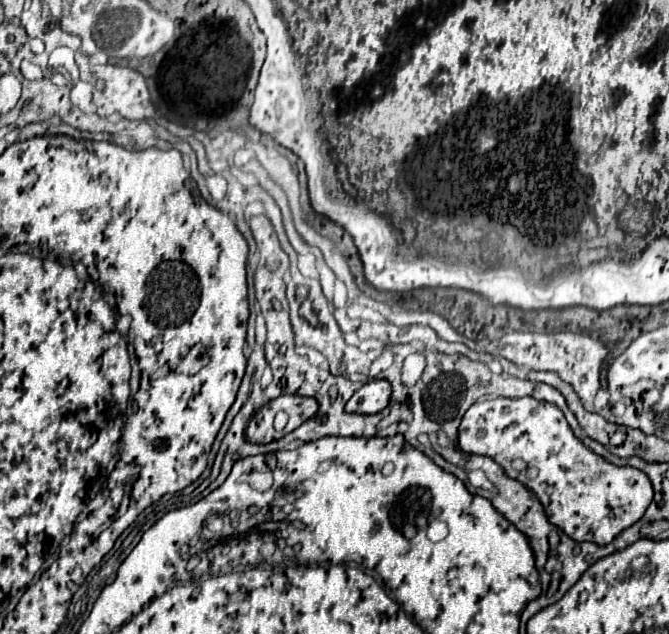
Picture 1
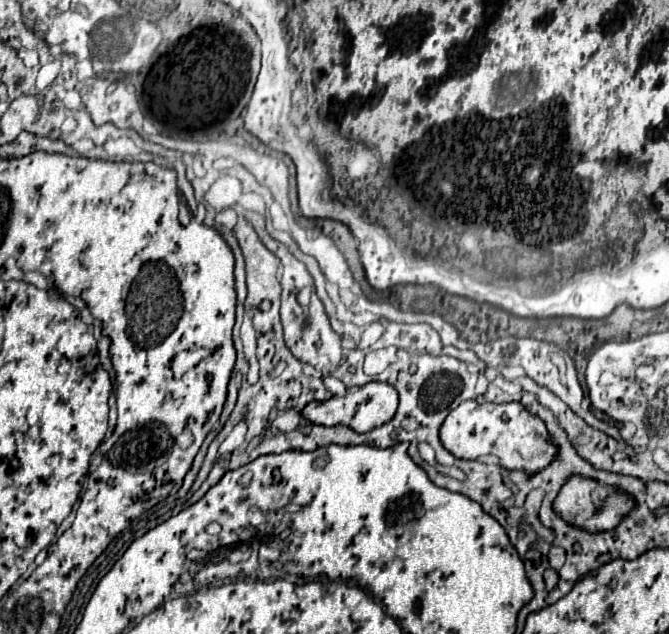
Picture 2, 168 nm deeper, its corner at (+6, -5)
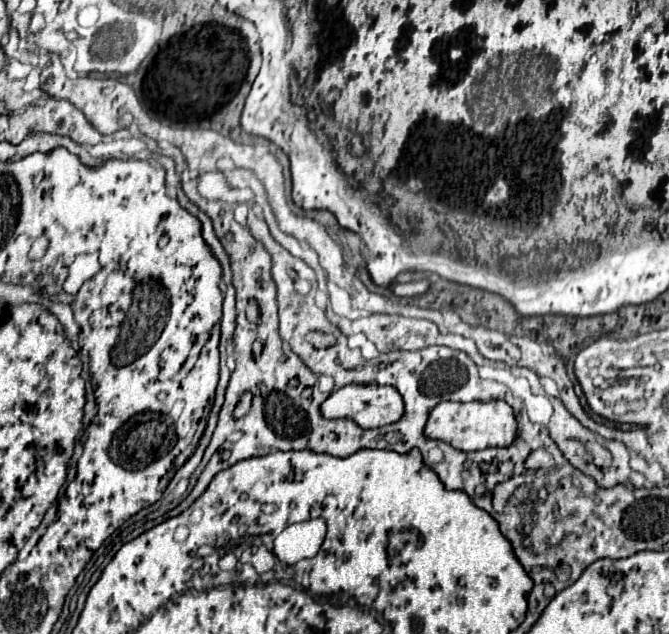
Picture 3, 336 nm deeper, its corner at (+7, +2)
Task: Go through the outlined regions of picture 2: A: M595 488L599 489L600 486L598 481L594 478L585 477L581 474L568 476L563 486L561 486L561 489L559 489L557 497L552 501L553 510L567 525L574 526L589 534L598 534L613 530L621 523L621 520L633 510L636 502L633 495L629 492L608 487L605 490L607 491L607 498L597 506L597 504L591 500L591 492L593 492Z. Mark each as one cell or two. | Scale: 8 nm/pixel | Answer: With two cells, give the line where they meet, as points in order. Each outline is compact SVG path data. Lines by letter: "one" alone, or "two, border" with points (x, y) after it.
A: one

